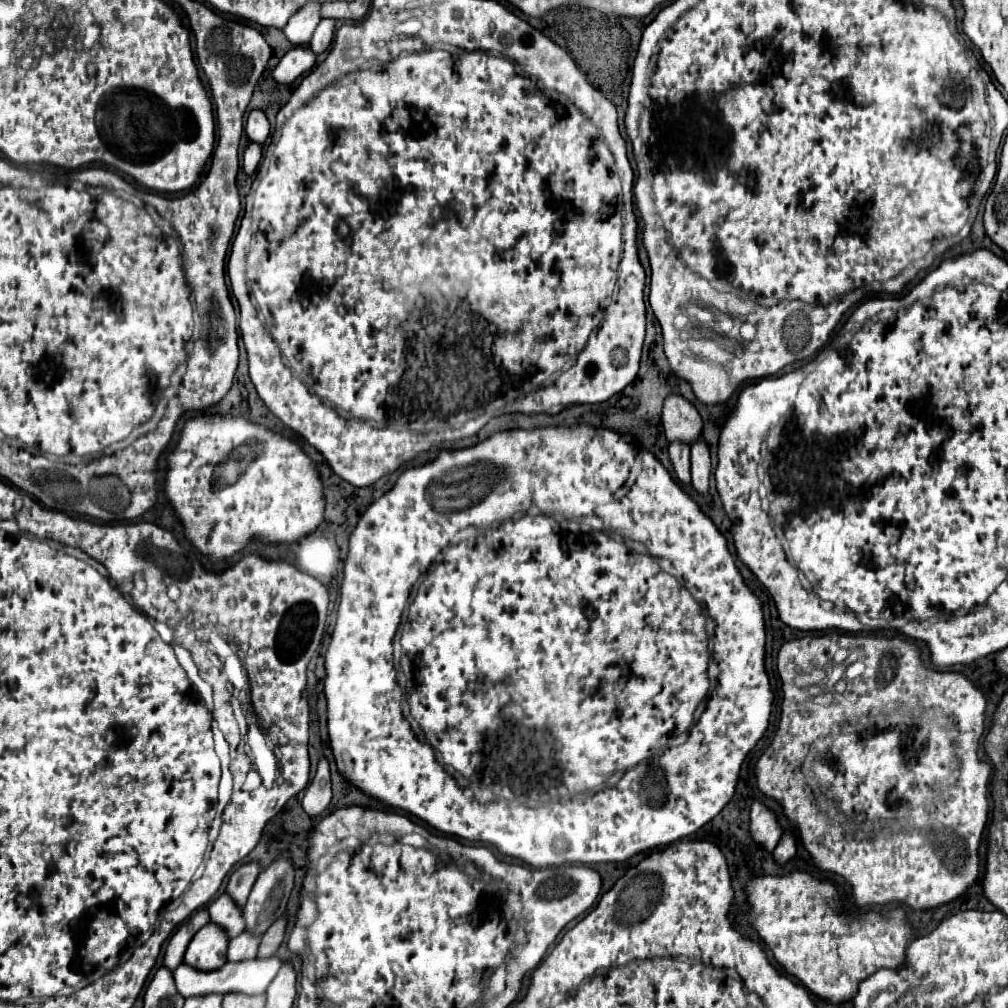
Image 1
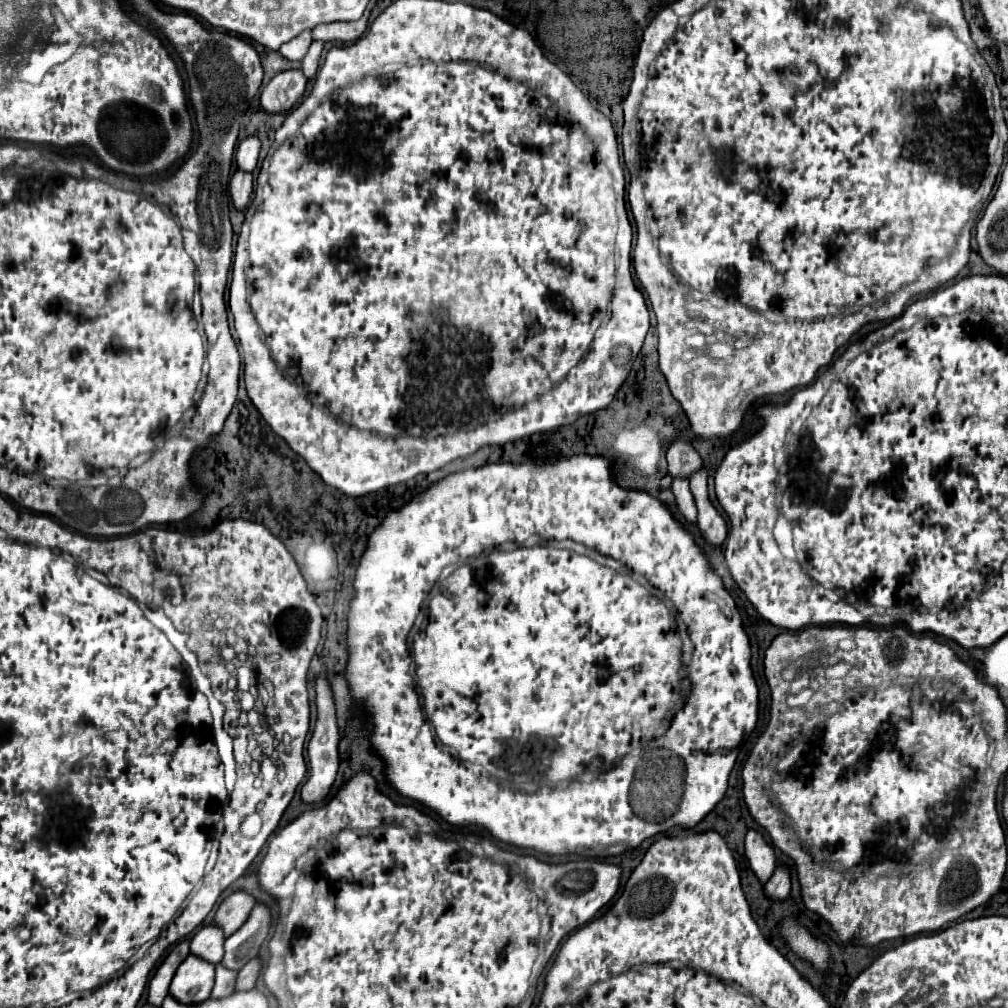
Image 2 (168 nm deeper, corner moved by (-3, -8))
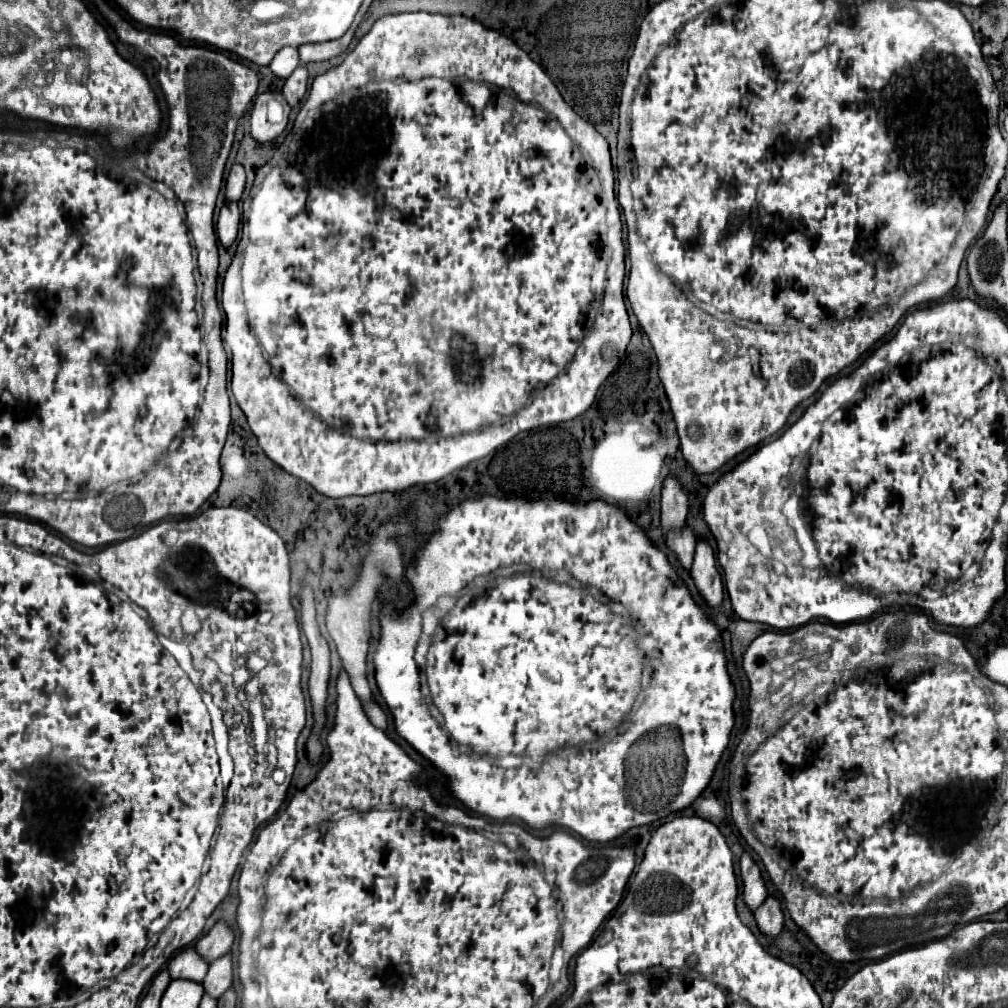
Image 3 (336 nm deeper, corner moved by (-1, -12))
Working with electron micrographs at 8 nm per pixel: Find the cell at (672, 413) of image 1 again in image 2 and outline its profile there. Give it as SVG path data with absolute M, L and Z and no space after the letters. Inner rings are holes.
M677 439L667 451L667 469L673 479L689 479L695 471L701 469L701 457L691 443Z

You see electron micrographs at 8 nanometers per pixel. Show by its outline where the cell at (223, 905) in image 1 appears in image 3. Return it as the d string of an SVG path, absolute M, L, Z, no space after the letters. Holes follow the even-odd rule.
M195 947L183 949L167 965L171 979L191 979L191 981L199 981L199 983L207 975L207 967L209 967L209 963L205 963L205 959L201 959L201 955L197 955Z

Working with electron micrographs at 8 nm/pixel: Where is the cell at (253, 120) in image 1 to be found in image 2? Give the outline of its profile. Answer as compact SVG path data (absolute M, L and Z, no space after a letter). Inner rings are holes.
M253 135L253 137L245 137L239 147L237 147L237 169L239 171L253 171L257 165L257 157L259 157L259 149L261 149L261 141Z

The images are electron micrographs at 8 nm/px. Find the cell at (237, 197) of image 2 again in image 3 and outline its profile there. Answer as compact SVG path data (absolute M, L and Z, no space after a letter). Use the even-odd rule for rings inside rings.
M225 203L225 205L221 207L219 221L217 221L217 239L219 239L221 245L231 247L231 243L233 243L235 237L237 237L239 223L241 223L239 203Z

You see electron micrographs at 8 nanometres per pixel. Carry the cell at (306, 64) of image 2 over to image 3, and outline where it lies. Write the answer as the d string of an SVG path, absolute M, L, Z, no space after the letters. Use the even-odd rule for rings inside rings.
M299 65L299 67L293 71L293 75L285 81L285 85L283 85L283 95L285 95L285 99L289 101L289 105L295 107L295 105L301 103L305 91L307 91L307 69L305 69L305 65Z

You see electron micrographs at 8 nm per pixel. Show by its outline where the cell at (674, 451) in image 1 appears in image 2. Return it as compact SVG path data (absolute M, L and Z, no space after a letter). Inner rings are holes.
M675 479L671 485L671 491L675 495L675 503L677 503L679 513L689 523L695 523L697 521L697 507L695 507L695 501L693 501L693 495L689 489L689 481L687 479Z

